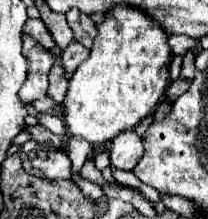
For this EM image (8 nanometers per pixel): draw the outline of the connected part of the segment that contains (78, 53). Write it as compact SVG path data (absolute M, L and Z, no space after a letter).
M73 40L73 42L63 50L63 54L61 54L61 58L63 58L63 68L65 68L67 76L71 76L71 74L75 72L75 68L77 68L81 62L85 62L87 56L89 56L89 50L87 50L85 46L81 46L77 40Z

